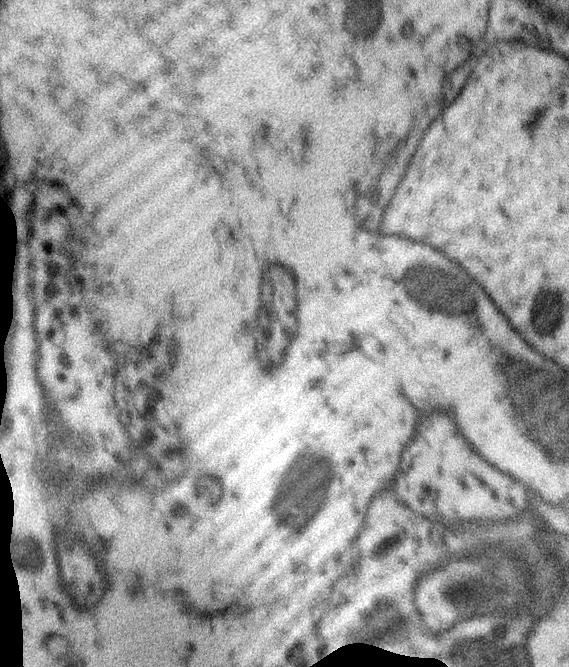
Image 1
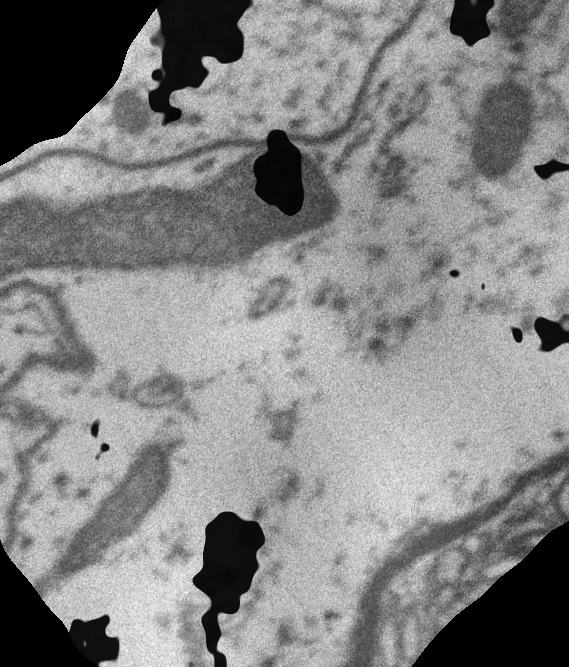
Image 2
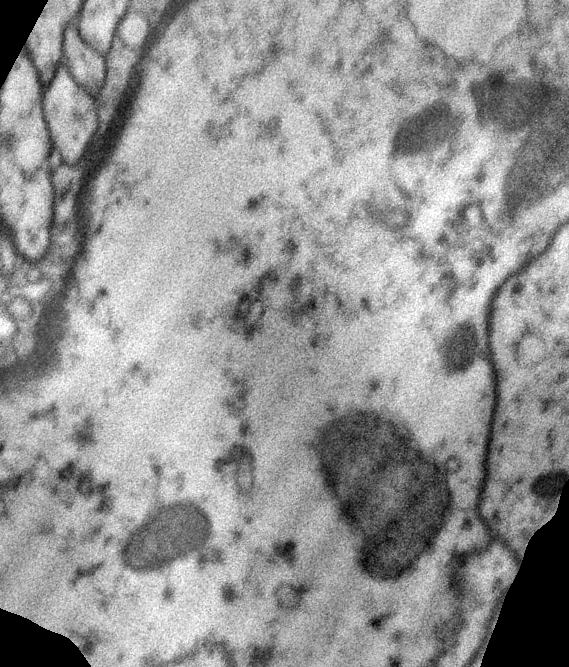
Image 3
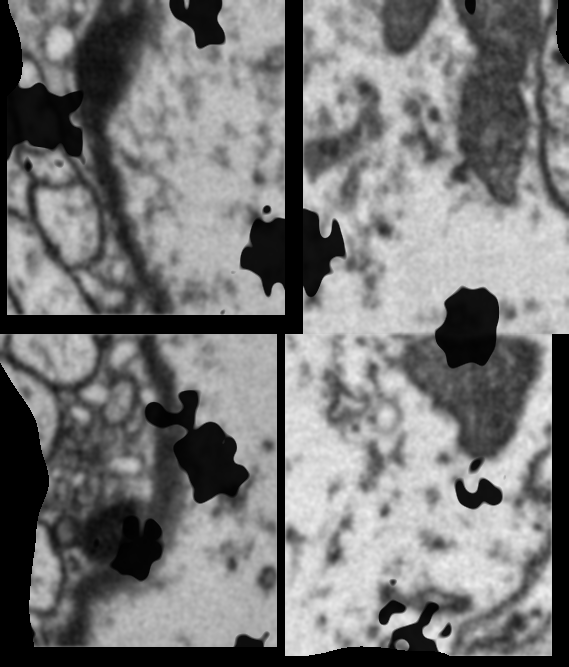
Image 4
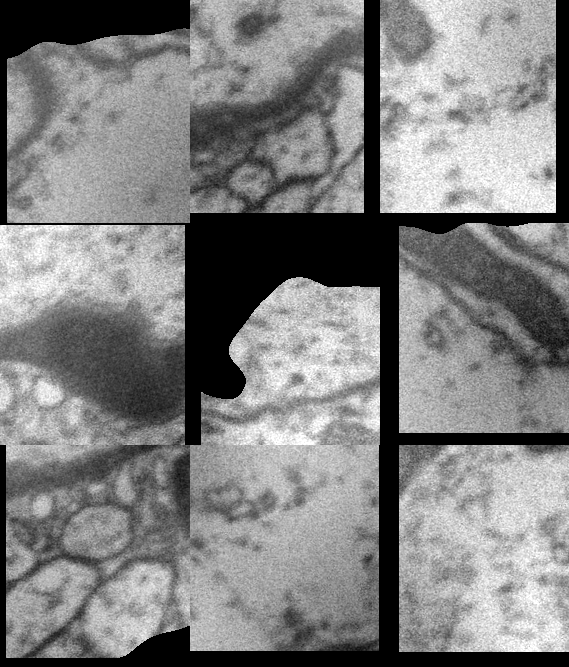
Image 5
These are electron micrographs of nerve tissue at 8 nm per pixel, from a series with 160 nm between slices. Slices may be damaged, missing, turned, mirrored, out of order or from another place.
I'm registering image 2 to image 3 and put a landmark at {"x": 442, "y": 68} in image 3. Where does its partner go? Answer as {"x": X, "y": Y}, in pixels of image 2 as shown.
{"x": 552, "y": 113}

